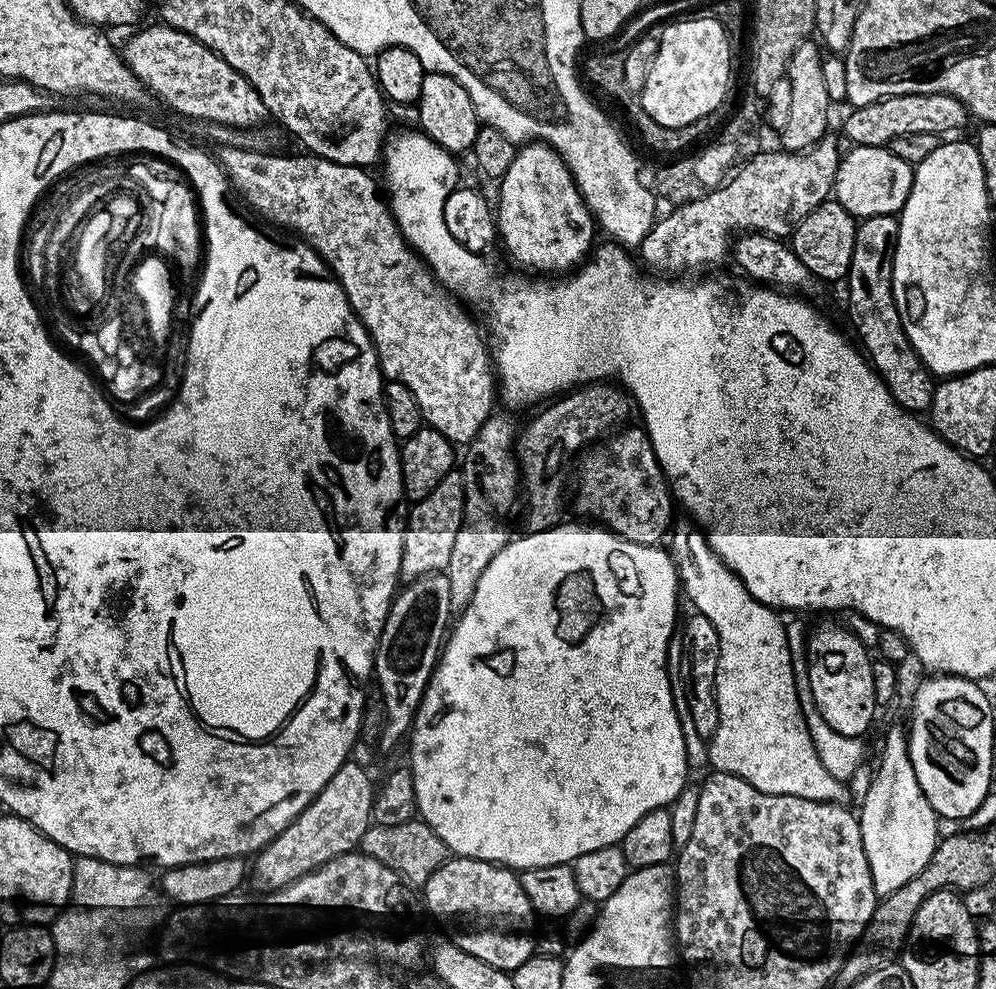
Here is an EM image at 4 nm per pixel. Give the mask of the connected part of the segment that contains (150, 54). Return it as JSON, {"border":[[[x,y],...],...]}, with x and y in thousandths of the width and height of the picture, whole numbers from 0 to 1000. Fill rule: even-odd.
{"border":[[[156,22],[150,28],[137,32],[122,48],[124,65],[137,76],[154,98],[163,101],[169,108],[174,109],[181,117],[190,117],[193,123],[219,123],[232,129],[256,129],[264,126],[270,120],[263,99],[259,99],[259,91],[235,71],[215,51],[203,47],[191,34],[173,28],[164,22]]]}

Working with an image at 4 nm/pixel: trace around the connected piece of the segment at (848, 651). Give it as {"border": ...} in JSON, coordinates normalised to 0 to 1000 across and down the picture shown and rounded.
{"border":[[[827,631],[824,635],[817,634],[810,644],[810,669],[812,679],[813,698],[816,699],[817,710],[825,726],[829,728],[834,737],[841,742],[866,745],[866,740],[876,732],[880,724],[882,713],[878,706],[878,681],[876,673],[878,670],[872,656],[867,655],[866,650],[859,644],[850,633],[838,635],[835,631]]]}

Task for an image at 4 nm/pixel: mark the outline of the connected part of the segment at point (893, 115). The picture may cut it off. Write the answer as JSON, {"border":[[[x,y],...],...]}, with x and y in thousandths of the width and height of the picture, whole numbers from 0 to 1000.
{"border":[[[914,95],[892,97],[888,101],[871,104],[869,107],[854,110],[852,116],[847,121],[847,140],[851,140],[858,147],[878,147],[887,149],[900,139],[906,135],[922,135],[922,134],[938,134],[948,138],[969,127],[971,121],[974,121],[974,114],[964,100],[958,99],[956,96],[948,95]]]}

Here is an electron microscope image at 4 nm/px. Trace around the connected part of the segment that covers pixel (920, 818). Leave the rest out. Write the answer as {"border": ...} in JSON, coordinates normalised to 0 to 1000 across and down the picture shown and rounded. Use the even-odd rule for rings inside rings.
{"border":[[[907,735],[896,736],[889,742],[884,774],[879,774],[873,797],[861,815],[865,855],[873,872],[878,900],[881,907],[887,908],[902,900],[902,896],[910,896],[934,872],[934,863],[938,863],[942,852],[942,826],[930,803],[926,803],[926,795],[922,795],[922,783],[914,780],[912,746]]]}

